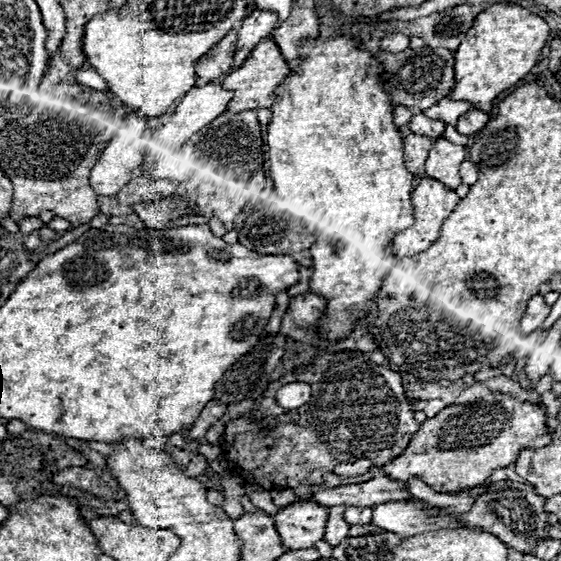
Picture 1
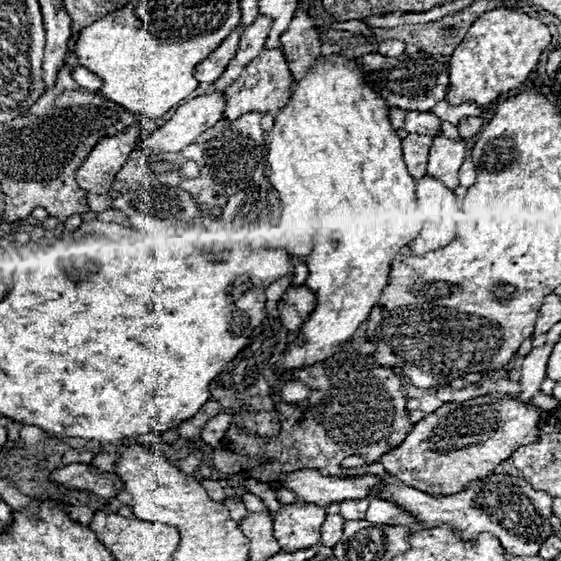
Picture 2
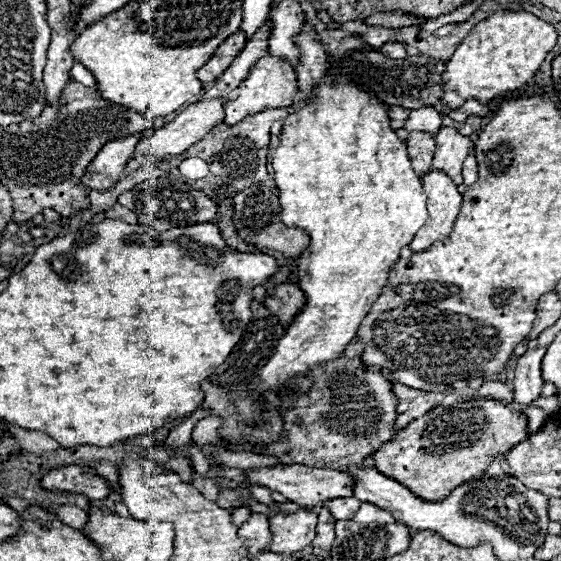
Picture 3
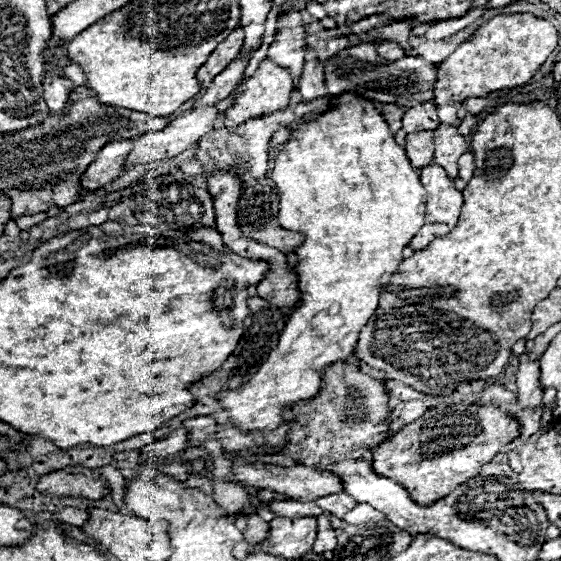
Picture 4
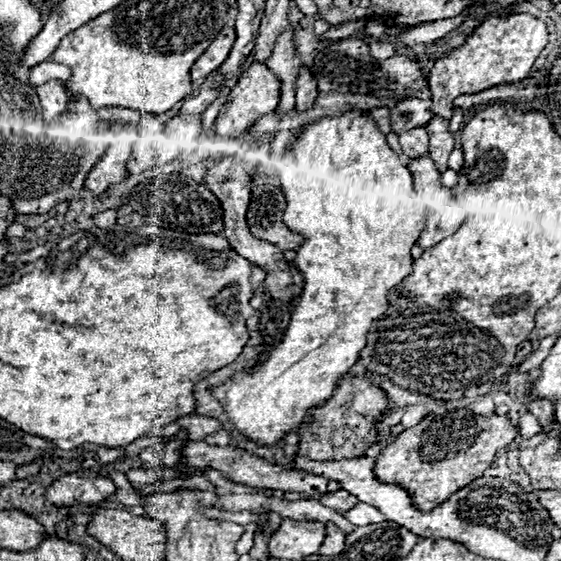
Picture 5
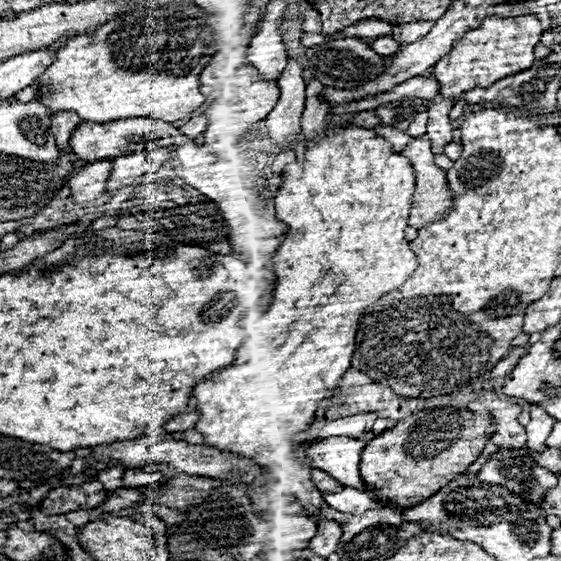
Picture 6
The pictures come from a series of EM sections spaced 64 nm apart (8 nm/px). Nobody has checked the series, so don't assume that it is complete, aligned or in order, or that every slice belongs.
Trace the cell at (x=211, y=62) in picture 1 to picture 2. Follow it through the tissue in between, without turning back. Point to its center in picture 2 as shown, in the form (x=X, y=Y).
(x=211, y=68)

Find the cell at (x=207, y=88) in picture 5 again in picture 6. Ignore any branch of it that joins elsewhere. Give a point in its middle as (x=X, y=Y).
(x=195, y=128)

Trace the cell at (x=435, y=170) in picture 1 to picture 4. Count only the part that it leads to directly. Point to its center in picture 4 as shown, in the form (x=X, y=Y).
(x=450, y=146)

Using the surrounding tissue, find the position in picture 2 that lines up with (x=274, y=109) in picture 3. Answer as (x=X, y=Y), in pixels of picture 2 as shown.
(x=269, y=109)

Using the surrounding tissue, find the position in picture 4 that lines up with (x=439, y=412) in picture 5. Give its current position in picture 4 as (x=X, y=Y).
(x=433, y=411)

